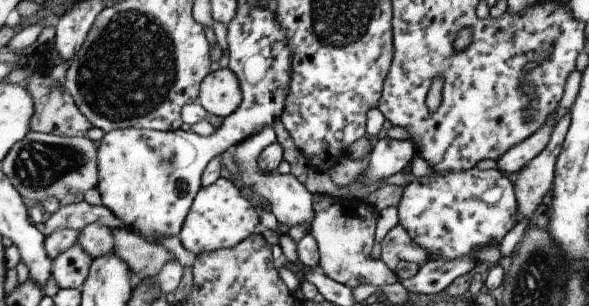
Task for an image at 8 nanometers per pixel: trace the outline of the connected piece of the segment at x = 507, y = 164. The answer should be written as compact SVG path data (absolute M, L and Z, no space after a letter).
M555 112L542 127L525 141L507 150L497 160L498 170L505 174L520 172L533 158L536 158L547 147L550 140L554 124L556 124L553 122L554 115Z

